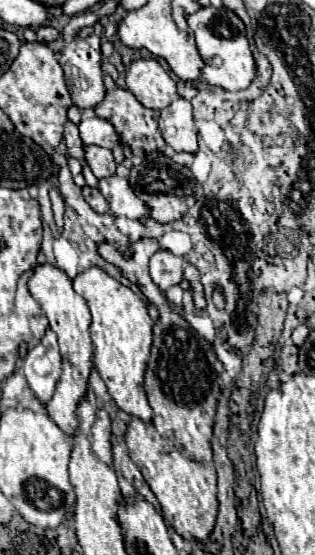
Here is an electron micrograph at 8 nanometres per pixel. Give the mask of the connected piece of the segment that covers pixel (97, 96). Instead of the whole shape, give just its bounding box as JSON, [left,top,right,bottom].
[58,35,104,107]

